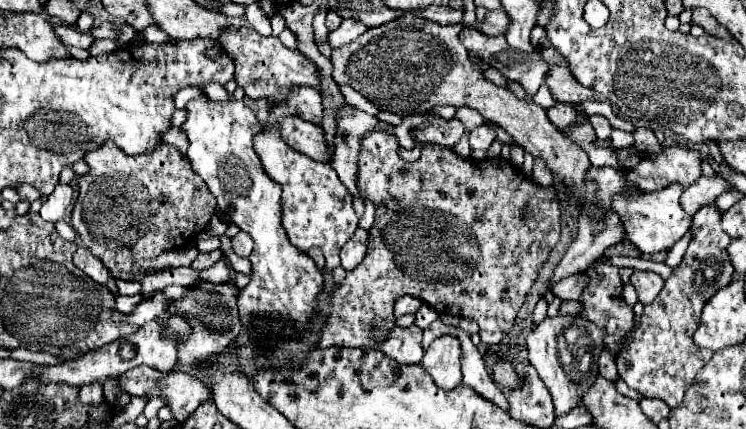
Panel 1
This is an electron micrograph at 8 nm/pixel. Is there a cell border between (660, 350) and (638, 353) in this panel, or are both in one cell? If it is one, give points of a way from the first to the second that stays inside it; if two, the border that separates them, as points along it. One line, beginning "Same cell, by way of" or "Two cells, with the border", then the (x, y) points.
Same cell, by way of (649, 352)

